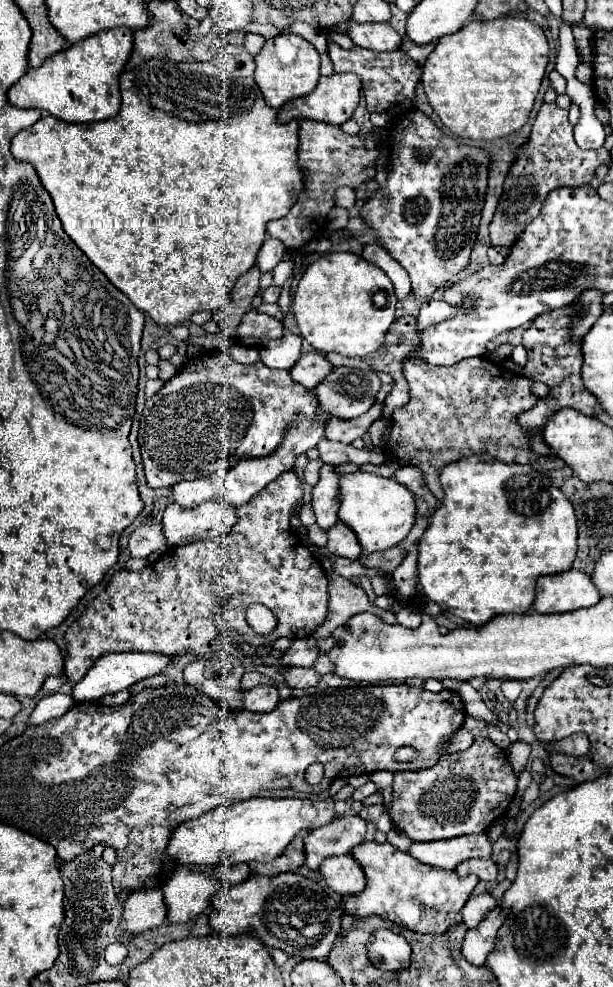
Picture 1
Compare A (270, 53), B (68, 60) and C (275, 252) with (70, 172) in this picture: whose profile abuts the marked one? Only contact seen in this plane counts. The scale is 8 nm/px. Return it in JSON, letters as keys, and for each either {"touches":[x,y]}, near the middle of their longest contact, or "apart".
{"A":{"touches":[262,94]},"B":{"touches":[95,120]},"C":{"touches":[259,250]}}

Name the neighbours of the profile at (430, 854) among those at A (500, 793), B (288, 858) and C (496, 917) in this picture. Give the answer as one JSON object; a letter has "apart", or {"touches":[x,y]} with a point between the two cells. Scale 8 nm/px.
{"A":{"touches":[449,838]},"B":"apart","C":"apart"}

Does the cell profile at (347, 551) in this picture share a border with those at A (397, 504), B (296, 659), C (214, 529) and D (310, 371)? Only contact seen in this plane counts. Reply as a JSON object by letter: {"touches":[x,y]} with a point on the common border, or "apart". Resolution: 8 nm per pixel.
{"A":{"touches":[353,531]},"B":"apart","C":"apart","D":"apart"}

